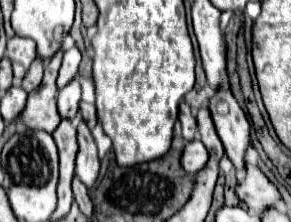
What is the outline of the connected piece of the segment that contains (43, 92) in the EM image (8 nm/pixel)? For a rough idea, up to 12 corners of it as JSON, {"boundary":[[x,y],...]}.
{"boundary":[[62,50],[46,64],[42,84],[28,94],[22,122],[52,134],[62,120],[56,76]]}

